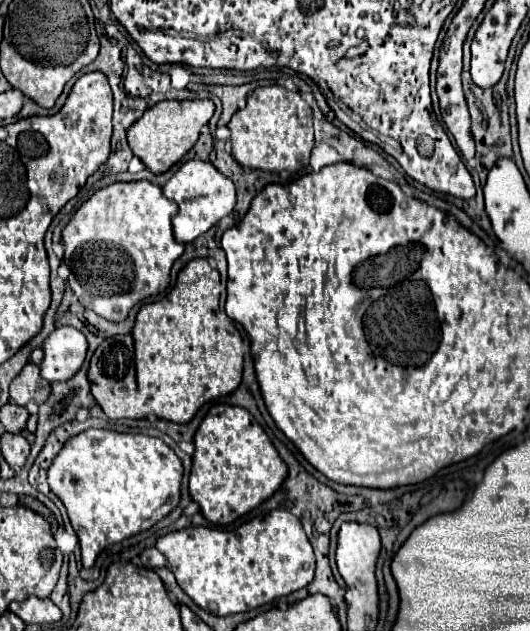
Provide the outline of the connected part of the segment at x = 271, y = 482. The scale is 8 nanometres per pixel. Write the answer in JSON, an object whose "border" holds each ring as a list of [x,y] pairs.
{"border":[[[215,404],[193,436],[193,468],[189,494],[213,524],[231,524],[267,500],[285,480],[287,466],[257,420],[241,406]]]}

